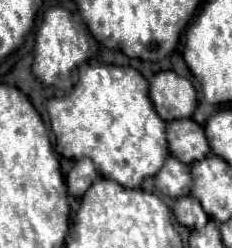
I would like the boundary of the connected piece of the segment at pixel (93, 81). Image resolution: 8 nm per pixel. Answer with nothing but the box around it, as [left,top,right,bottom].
[46,65,168,189]

